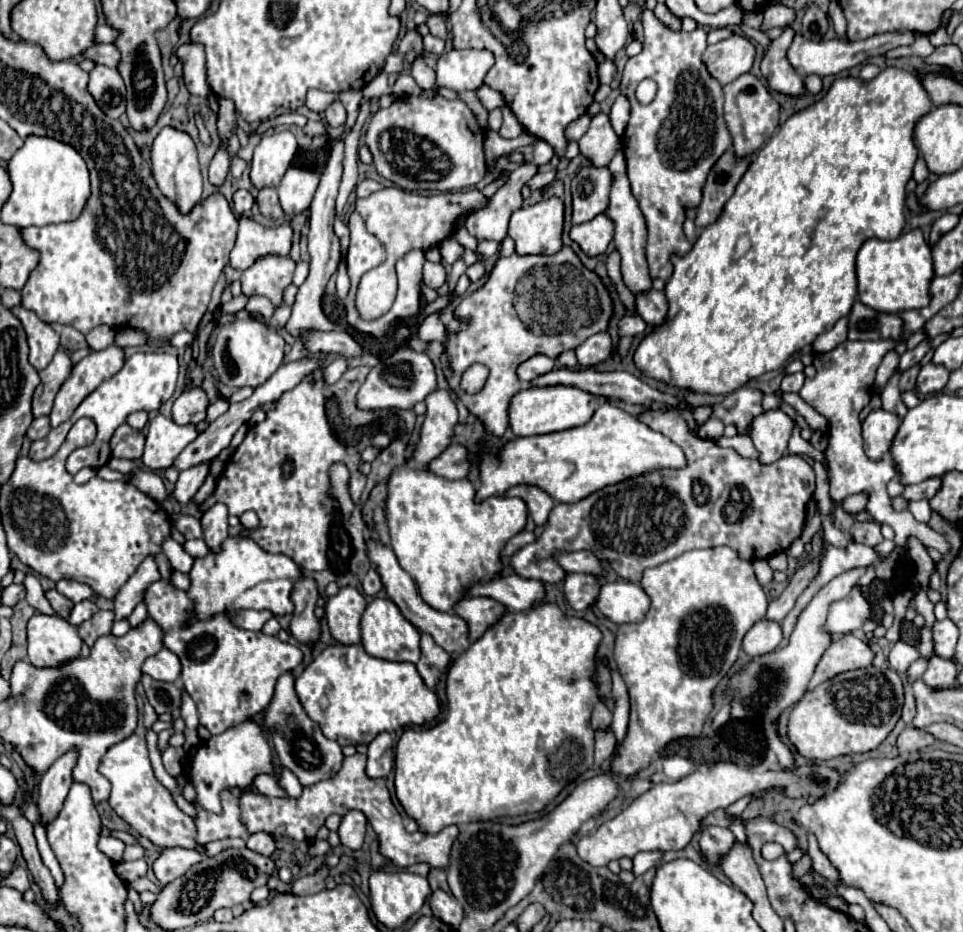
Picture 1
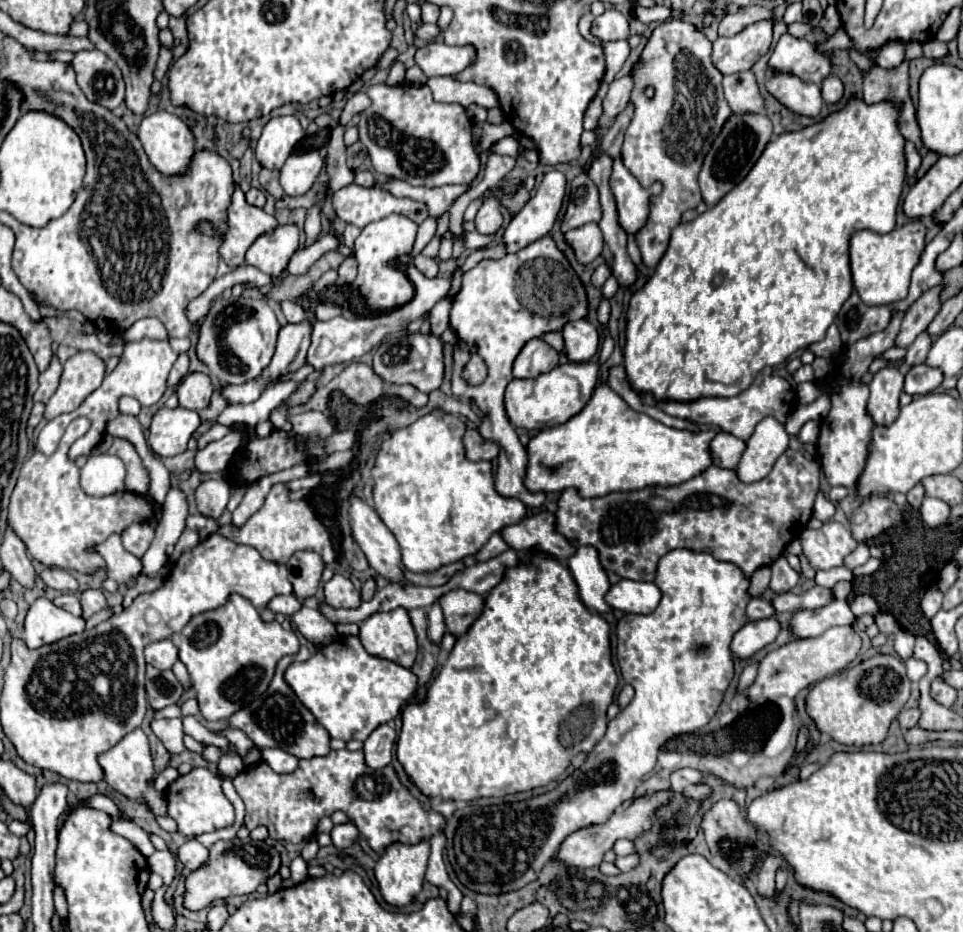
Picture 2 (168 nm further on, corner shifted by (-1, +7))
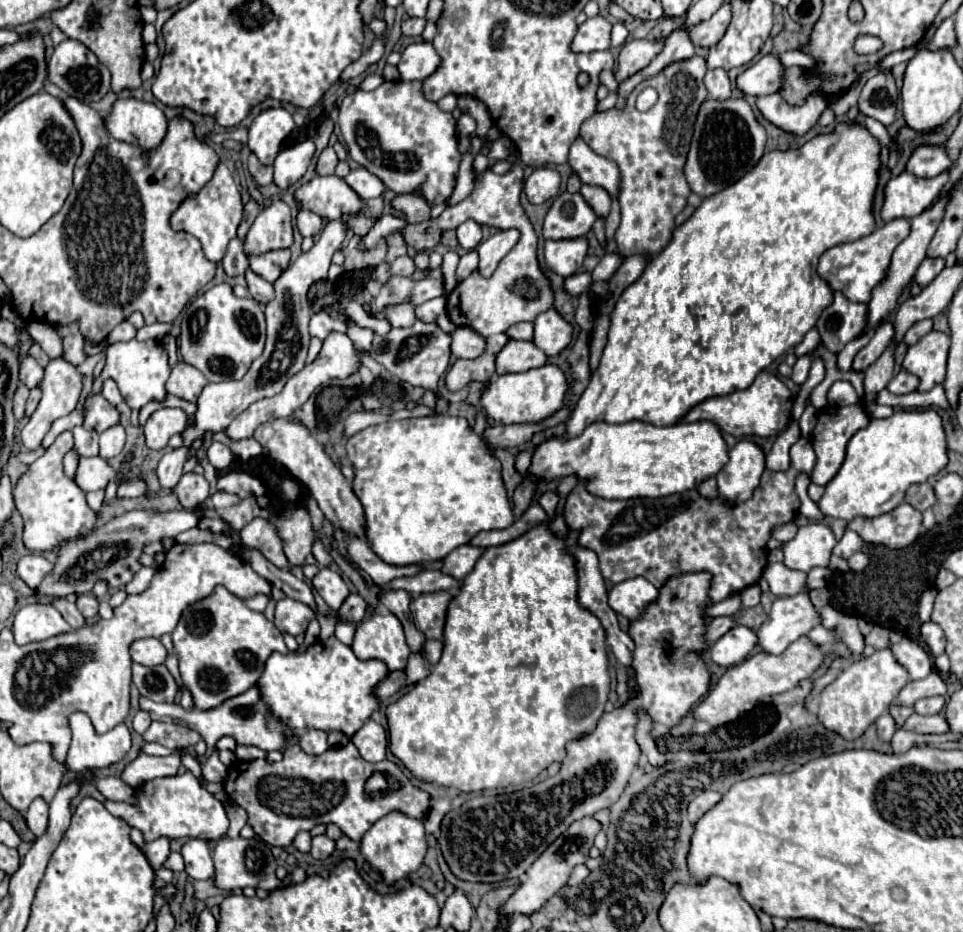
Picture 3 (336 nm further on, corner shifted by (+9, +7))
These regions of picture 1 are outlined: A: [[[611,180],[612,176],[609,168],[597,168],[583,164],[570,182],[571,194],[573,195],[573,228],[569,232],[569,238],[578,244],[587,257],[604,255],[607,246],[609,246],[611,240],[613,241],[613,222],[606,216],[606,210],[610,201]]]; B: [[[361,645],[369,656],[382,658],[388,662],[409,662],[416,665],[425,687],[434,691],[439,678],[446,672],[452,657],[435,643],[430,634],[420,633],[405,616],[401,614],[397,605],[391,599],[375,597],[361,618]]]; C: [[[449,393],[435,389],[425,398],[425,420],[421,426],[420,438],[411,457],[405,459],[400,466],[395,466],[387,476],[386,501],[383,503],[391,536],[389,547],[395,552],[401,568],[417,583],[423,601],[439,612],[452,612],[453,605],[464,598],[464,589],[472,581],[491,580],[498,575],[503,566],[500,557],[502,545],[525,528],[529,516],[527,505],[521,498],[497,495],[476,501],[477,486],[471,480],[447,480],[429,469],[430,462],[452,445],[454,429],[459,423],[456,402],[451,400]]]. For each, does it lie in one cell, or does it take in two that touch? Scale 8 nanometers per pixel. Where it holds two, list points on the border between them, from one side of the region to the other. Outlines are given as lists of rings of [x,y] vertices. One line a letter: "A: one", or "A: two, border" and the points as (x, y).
A: two, border (605, 213), (595, 215), (587, 222), (578, 223), (573, 226)
B: two, border (420, 633), (420, 655), (416, 664)
C: one

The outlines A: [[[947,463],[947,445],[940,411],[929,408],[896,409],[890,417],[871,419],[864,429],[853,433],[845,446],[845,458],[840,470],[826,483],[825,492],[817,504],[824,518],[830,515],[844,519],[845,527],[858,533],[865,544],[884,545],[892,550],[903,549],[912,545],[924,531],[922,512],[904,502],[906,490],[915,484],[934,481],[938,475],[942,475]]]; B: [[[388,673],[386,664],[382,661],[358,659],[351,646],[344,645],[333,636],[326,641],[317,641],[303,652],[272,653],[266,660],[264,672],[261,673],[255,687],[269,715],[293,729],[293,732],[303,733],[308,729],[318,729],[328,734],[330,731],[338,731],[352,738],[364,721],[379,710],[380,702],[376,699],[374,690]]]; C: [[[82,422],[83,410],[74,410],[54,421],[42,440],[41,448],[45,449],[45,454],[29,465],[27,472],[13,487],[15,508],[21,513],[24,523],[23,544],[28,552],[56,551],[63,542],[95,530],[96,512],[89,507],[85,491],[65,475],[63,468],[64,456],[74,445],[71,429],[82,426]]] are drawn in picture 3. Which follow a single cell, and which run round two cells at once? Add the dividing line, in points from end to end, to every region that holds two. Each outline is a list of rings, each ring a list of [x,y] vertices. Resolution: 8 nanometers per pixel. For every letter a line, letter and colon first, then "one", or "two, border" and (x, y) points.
A: two, border (903, 502), (900, 502), (888, 512), (877, 516), (859, 515), (844, 523)
B: one
C: two, border (70, 431), (64, 430), (45, 449)

